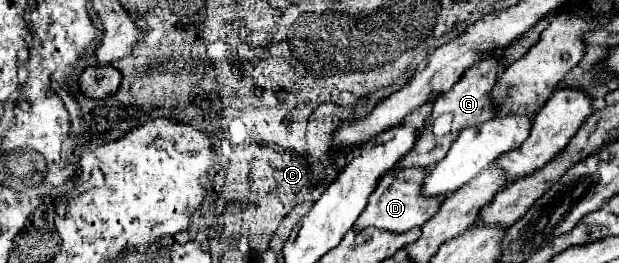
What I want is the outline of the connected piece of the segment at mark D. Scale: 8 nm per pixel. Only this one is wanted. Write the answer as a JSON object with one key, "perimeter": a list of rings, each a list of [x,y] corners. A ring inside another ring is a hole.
{"perimeter":[[[397,168],[385,178],[381,178],[377,190],[369,196],[369,202],[361,216],[355,222],[355,230],[365,230],[369,226],[375,226],[379,230],[389,230],[389,232],[405,232],[413,226],[423,226],[429,218],[433,218],[445,198],[431,198],[421,194],[425,170],[423,168]]]}

